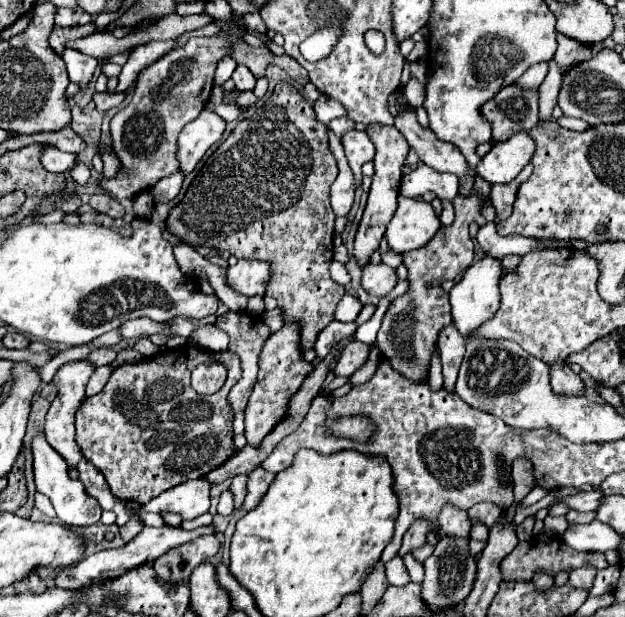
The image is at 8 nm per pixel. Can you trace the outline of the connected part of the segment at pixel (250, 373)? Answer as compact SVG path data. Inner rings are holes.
M226 312L226 314L222 314L222 316L216 318L216 326L230 336L230 346L228 346L228 350L232 350L234 354L238 354L240 364L242 364L242 378L240 378L240 382L238 382L238 384L230 390L230 394L228 394L228 402L230 402L230 406L232 406L232 412L238 414L238 412L244 412L246 402L248 402L248 396L250 396L252 386L254 386L254 382L256 382L258 354L260 354L264 342L268 340L268 336L270 336L270 330L268 330L268 326L264 326L262 318L250 316L248 312Z

